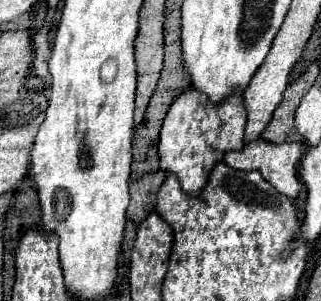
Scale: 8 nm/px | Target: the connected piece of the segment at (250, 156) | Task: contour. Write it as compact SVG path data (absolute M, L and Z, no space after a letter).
M259 137L255 141L245 143L241 151L225 153L223 161L233 169L243 169L243 171L257 169L279 193L287 197L297 197L297 193L301 191L301 181L297 177L297 165L299 165L299 159L303 157L303 151L305 151L303 143L273 143L273 141L265 141Z

